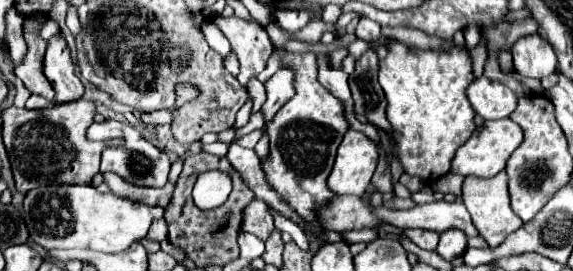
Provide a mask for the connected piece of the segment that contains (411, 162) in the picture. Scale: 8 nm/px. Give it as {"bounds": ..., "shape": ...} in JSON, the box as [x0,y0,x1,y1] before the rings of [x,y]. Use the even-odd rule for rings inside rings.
{"bounds":[379,41,475,183],"shape":[[[399,41],[391,43],[389,55],[379,67],[379,83],[387,97],[387,119],[393,127],[397,157],[405,173],[431,183],[451,171],[455,151],[475,131],[475,111],[465,95],[473,79],[467,49],[417,53]]]}

